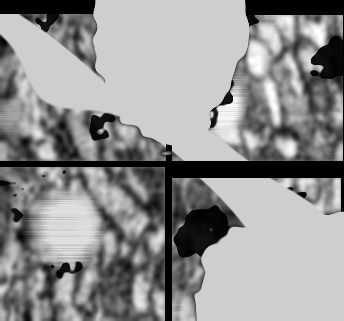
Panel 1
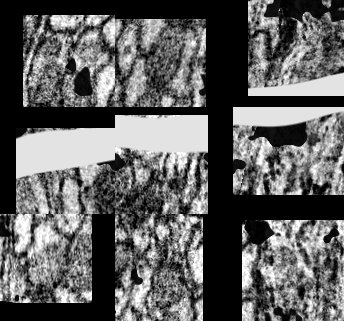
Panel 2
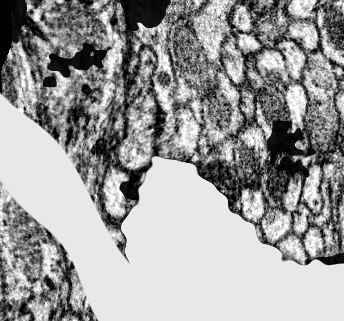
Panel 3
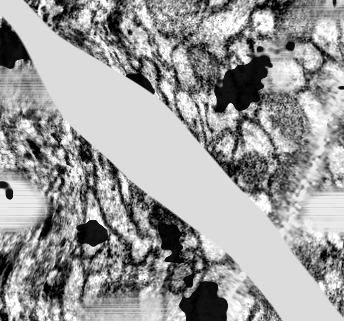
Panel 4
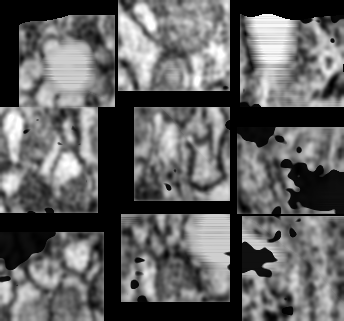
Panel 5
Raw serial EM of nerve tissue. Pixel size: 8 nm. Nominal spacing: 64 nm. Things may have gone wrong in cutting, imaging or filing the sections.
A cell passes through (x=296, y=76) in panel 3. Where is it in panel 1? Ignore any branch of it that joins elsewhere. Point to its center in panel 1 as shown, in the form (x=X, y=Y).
(x=270, y=33)

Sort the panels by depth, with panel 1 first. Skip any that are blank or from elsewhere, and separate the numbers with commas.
1, 4, 2, 5, 3

